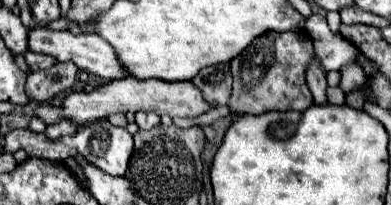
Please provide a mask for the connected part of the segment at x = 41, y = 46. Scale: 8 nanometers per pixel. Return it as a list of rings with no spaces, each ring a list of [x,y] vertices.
[[[36,27],[28,35],[28,47],[34,53],[52,55],[58,61],[72,61],[80,71],[88,71],[88,73],[92,73],[92,75],[96,75],[96,77],[100,77],[104,81],[126,77],[126,69],[118,63],[118,57],[114,55],[114,49],[110,47],[110,43],[106,43],[96,33],[72,35],[70,31],[50,31],[46,27]]]

